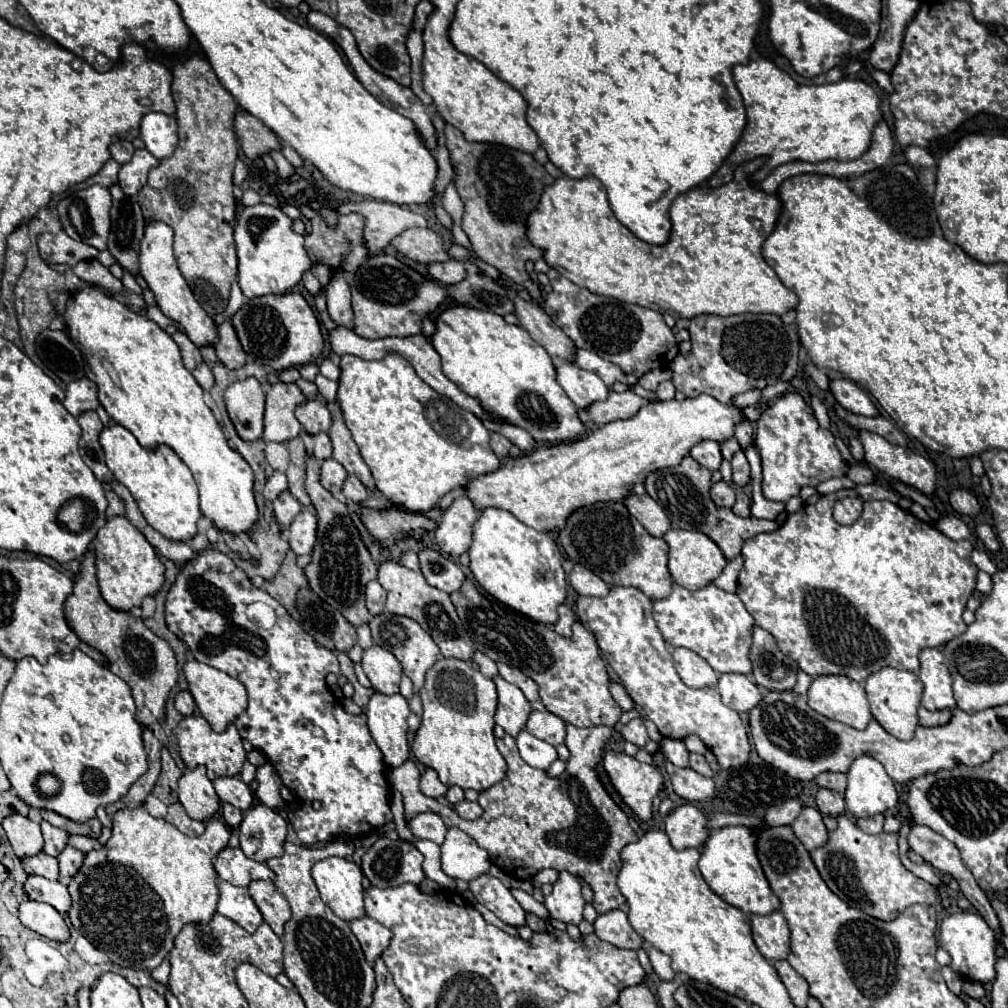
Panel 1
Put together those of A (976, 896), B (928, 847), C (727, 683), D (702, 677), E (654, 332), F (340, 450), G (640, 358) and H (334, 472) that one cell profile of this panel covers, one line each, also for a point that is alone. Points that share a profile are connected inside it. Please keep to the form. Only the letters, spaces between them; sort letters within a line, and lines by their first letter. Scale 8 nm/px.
A B
C
D
E G
F
H

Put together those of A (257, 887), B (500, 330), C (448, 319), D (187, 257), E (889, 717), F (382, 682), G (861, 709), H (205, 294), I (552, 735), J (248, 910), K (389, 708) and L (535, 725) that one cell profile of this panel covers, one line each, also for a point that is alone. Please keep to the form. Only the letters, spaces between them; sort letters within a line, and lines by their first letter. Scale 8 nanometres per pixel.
A
B C
D H
E
F
G
I L
J
K

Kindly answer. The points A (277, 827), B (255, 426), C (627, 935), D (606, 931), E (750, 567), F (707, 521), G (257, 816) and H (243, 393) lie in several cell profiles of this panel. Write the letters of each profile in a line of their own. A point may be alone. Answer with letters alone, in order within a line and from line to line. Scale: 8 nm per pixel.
A G
B H
C D
E
F

